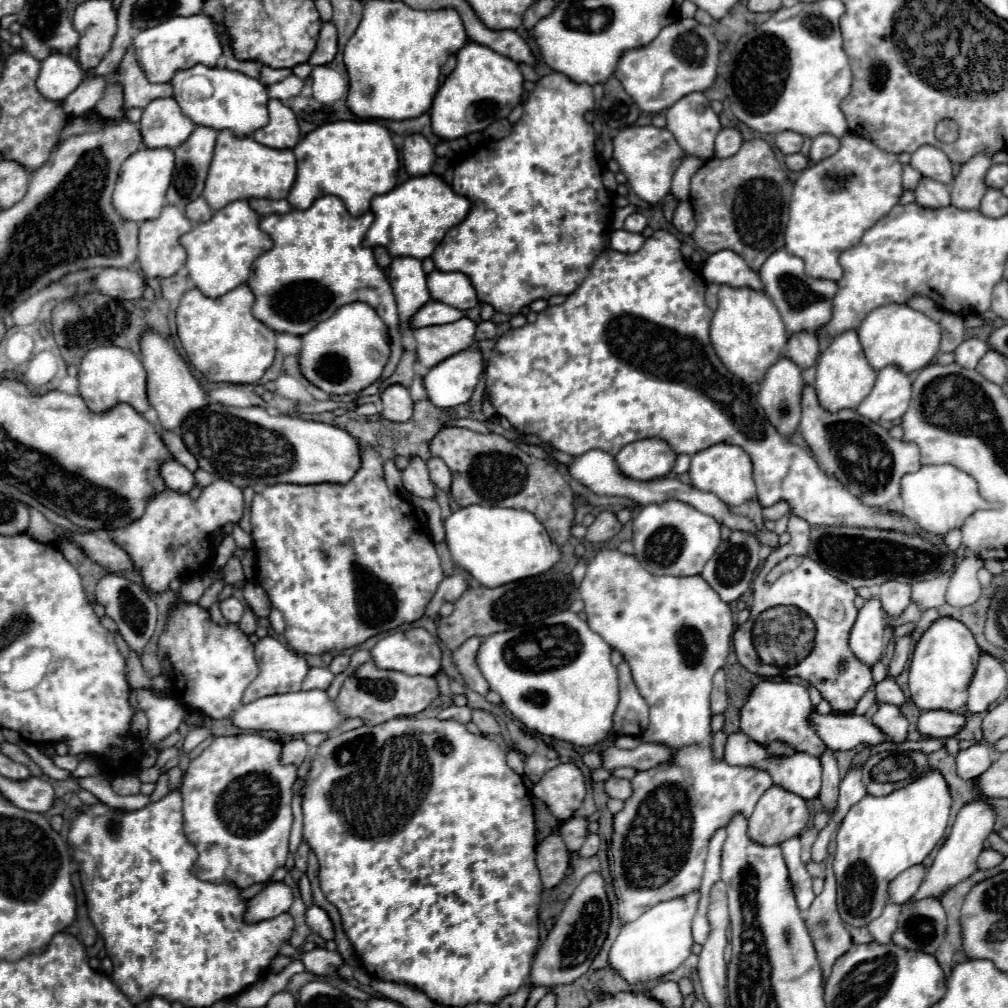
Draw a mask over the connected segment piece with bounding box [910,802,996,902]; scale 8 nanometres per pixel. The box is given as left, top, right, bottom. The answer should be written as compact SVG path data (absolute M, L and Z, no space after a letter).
M984 802L966 804L958 812L948 840L938 850L938 854L936 854L936 858L934 858L934 862L932 862L932 866L930 866L930 870L928 870L924 882L922 882L922 886L910 898L910 902L918 902L918 900L924 900L924 898L940 898L948 888L952 888L952 886L960 884L962 880L966 880L976 870L976 860L978 860L980 852L984 850L984 840L992 832L994 820L996 820L996 814L994 814L994 810L988 804L984 804Z

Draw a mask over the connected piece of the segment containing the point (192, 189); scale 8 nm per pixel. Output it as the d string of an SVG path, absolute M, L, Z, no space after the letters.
M196 126L190 138L174 150L174 174L168 188L168 202L182 208L188 200L196 200L202 194L206 174L210 168L214 142L218 132L214 128Z

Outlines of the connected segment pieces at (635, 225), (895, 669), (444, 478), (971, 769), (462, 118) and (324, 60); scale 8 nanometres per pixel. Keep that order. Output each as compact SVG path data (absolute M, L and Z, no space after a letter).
M636 212L636 214L630 214L630 216L626 218L626 222L624 222L624 230L628 230L628 232L642 232L642 230L646 228L646 224L648 224L646 216Z
M910 634L898 638L898 642L896 642L896 652L894 652L892 662L890 662L890 674L894 678L904 670L908 658L910 658L910 642L912 642L912 636Z
M428 458L428 470L430 470L430 480L436 484L436 488L448 492L452 484L452 474L448 466L440 458Z
M976 744L956 754L956 772L964 780L974 780L976 776L980 776L980 772L988 768L988 764L992 764L992 760L994 752L990 750L990 746Z
M468 42L458 52L458 66L436 90L430 106L432 132L442 140L456 140L470 132L486 130L492 122L508 118L522 96L522 74L518 64L488 46Z
M324 22L318 44L316 44L308 64L324 66L324 64L330 64L334 60L334 56L336 56L336 26L332 22Z

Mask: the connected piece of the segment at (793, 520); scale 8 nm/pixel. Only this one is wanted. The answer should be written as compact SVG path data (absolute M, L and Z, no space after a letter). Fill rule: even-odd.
M790 516L790 522L788 522L788 532L792 536L790 542L780 546L766 558L760 574L752 582L754 602L750 608L750 616L754 620L760 612L764 612L764 608L772 608L772 604L792 604L792 606L808 612L808 616L812 616L812 620L816 620L816 648L812 650L812 656L808 656L808 660L802 660L800 664L796 664L796 668L768 668L768 664L760 664L760 660L756 660L756 650L752 648L752 640L748 640L748 636L734 638L734 652L736 652L738 662L756 676L762 676L762 678L798 676L802 680L808 680L822 694L822 698L830 702L834 712L848 714L856 708L856 704L864 696L864 692L874 684L870 668L866 664L862 664L860 660L856 660L856 656L852 656L852 652L848 648L848 632L852 630L852 624L856 622L856 614L858 614L858 610L854 606L856 592L848 582L828 574L818 562L814 562L808 556L810 530L812 530L812 526L806 520ZM786 556L802 556L804 560L796 570L780 576L774 584L766 584L766 574Z

